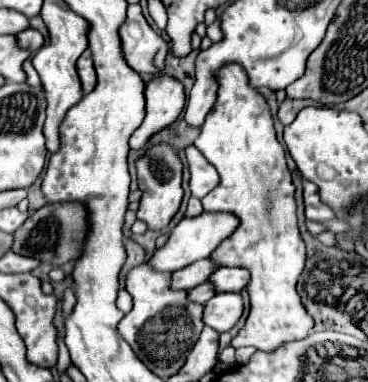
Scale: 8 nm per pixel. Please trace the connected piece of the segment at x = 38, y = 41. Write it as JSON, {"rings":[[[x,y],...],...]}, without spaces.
{"rings":[[[28,28],[28,30],[22,30],[22,34],[16,34],[16,42],[18,42],[18,46],[22,46],[26,50],[36,52],[44,44],[44,36],[38,30]]]}

